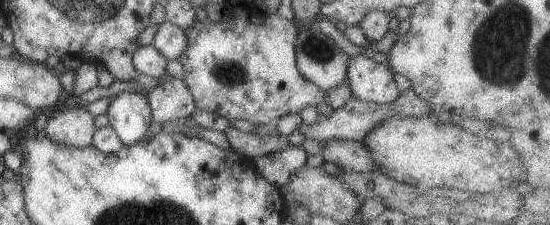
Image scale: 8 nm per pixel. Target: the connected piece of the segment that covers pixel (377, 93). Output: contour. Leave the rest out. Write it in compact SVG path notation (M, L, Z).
M361 53L347 59L346 80L350 94L368 103L388 103L401 94L392 70Z

